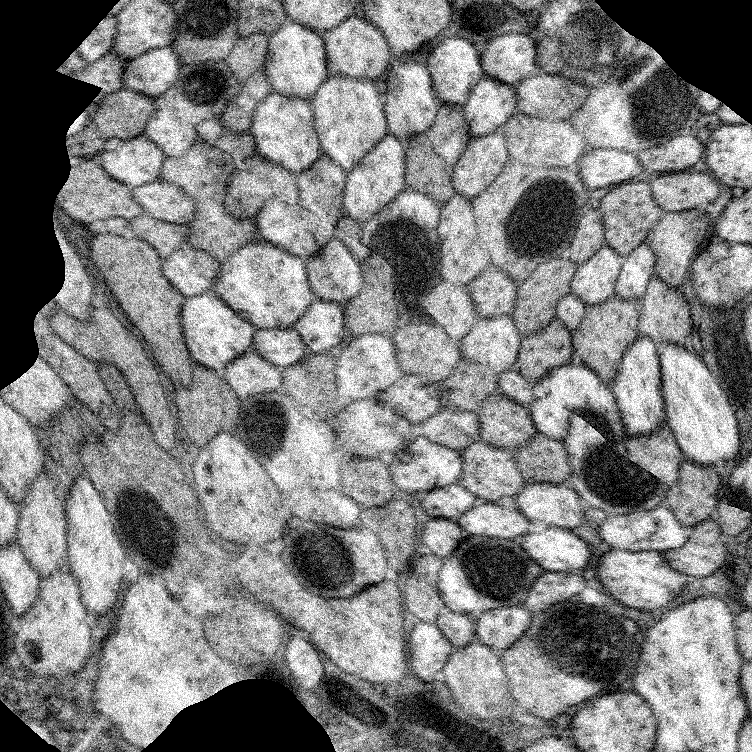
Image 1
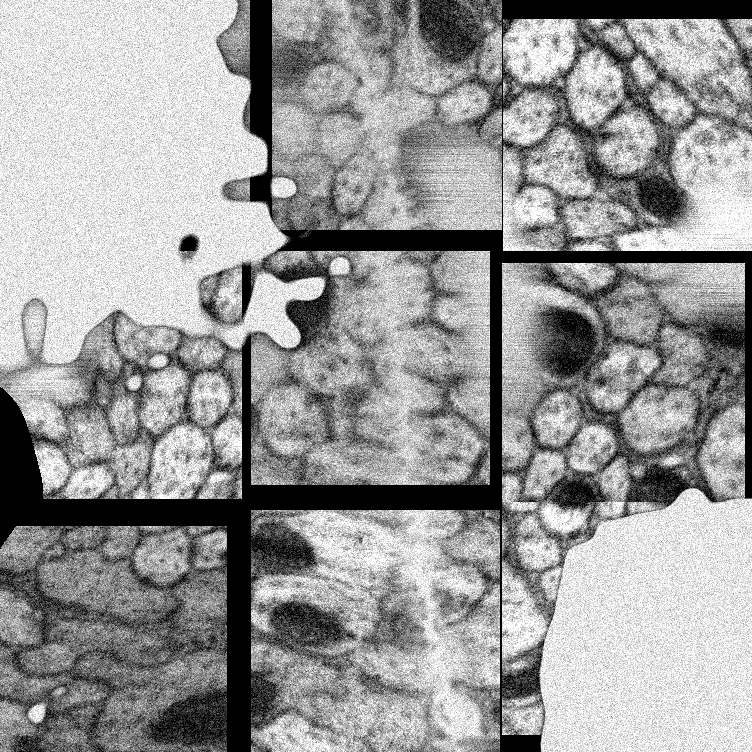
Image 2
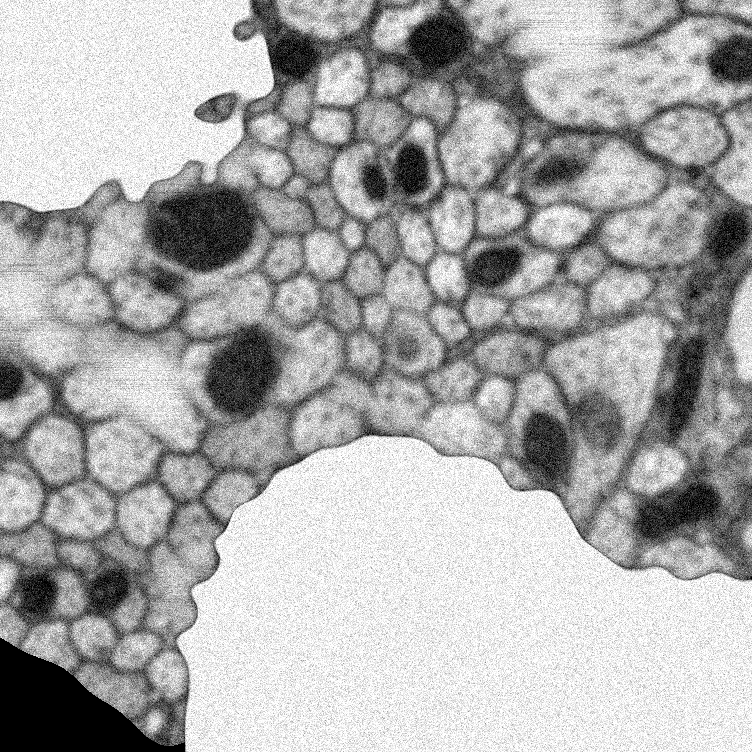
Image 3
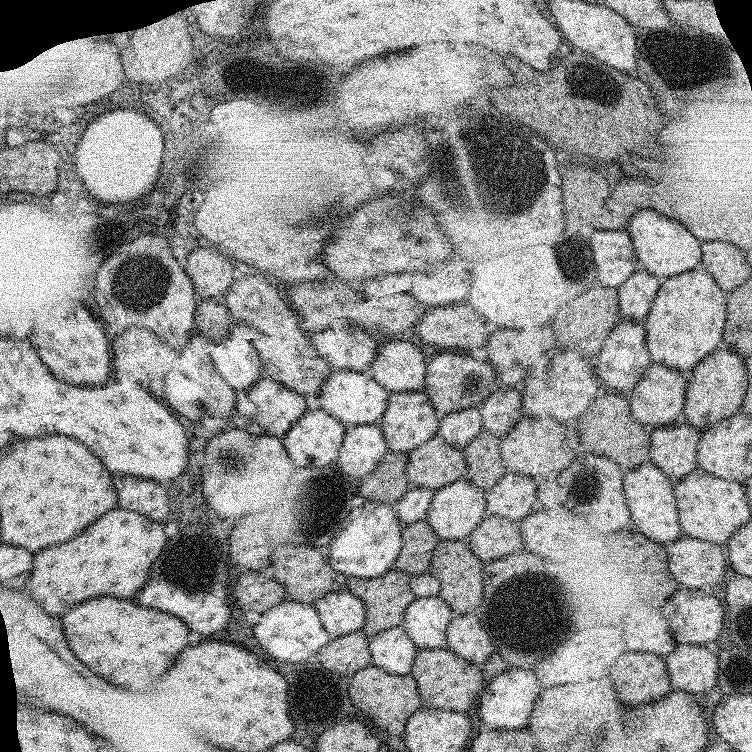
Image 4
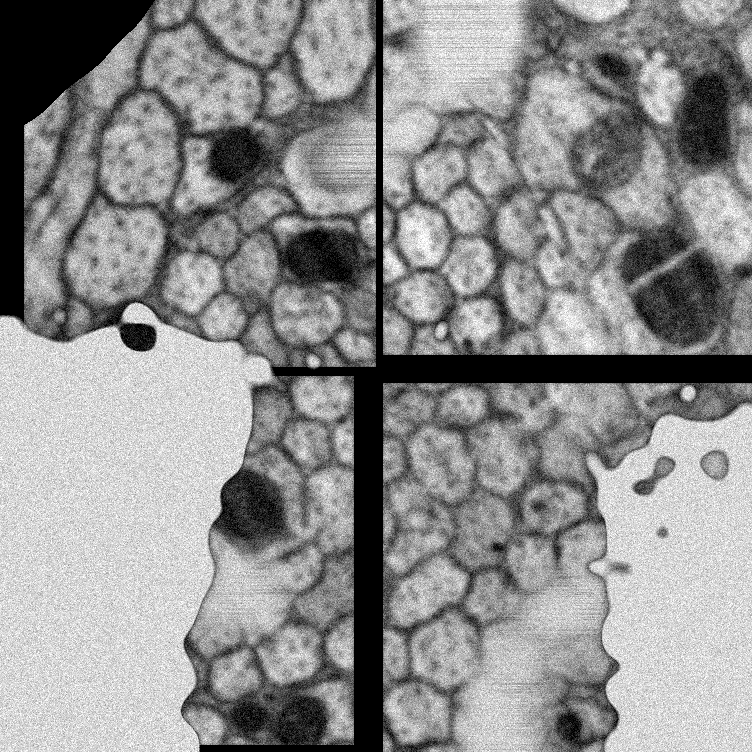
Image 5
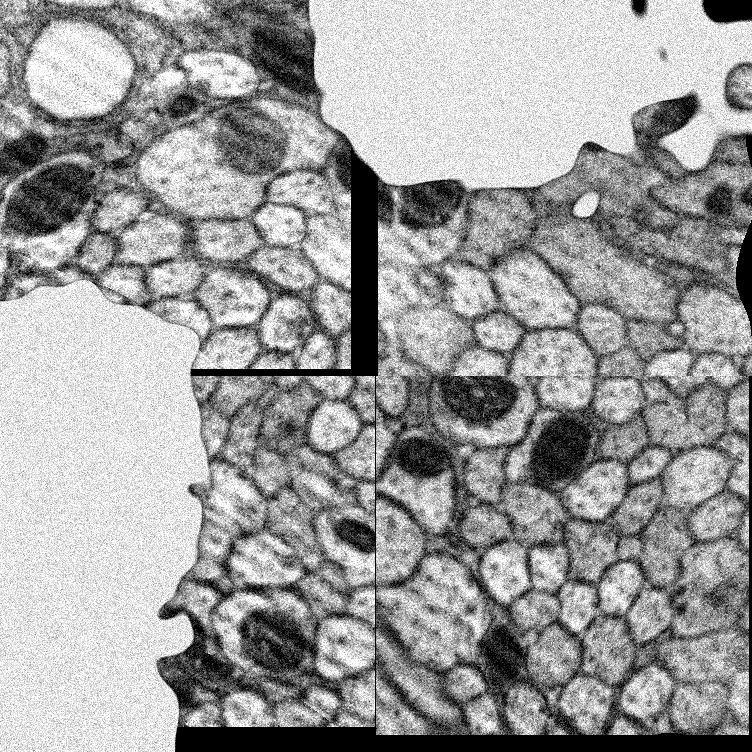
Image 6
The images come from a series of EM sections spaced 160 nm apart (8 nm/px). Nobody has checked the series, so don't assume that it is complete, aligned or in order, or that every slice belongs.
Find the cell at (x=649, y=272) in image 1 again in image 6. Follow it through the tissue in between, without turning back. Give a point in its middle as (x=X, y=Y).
(x=578, y=605)

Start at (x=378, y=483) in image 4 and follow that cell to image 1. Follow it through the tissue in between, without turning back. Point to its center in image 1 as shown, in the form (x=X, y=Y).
(x=545, y=461)

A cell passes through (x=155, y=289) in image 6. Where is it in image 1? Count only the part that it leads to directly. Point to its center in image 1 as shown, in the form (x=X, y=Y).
(x=442, y=535)

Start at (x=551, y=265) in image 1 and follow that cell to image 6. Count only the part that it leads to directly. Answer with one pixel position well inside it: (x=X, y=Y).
(x=663, y=546)

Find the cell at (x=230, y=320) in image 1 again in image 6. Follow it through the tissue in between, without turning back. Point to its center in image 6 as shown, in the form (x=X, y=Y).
(x=533, y=294)

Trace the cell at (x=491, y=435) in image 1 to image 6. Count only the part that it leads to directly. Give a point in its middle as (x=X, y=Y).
(x=677, y=425)

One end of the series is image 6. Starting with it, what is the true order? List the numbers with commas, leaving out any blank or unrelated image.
6, 5, 4, 3, 2, 1

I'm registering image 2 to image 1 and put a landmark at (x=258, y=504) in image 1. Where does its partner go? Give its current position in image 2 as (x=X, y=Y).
(x=332, y=603)

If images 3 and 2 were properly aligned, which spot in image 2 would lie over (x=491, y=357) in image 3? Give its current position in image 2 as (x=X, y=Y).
(x=487, y=544)

